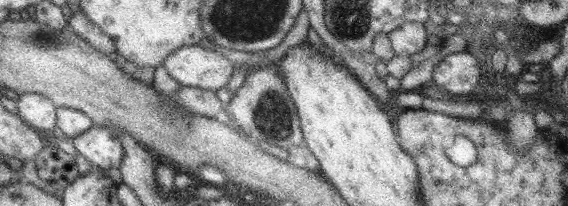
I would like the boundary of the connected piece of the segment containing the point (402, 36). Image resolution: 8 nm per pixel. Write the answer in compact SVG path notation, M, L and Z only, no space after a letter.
M404 22L387 34L396 57L409 57L424 49L429 35L422 23Z

